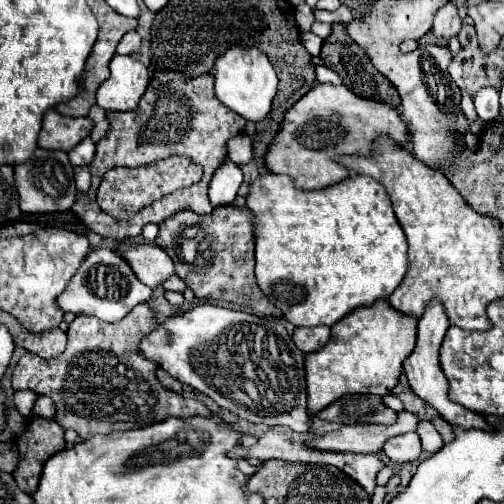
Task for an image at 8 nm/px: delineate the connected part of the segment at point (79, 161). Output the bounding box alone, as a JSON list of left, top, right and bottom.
[69,136,96,166]

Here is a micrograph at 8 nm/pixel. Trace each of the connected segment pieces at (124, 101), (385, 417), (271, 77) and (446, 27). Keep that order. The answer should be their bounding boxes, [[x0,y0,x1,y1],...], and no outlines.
[[97,56,149,110],[319,394,397,424],[215,48,279,122],[431,4,463,42]]

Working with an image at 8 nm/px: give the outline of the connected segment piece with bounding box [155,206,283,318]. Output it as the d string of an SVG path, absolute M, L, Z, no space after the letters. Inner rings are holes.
M221 206L207 216L197 216L195 212L177 212L171 220L159 224L159 236L155 244L173 256L177 276L195 292L199 300L227 300L241 306L251 306L263 316L281 318L281 310L269 302L269 298L261 292L255 280L255 232L253 232L253 212L249 208L237 206ZM193 236L195 240L195 256L191 262L185 262L181 242Z

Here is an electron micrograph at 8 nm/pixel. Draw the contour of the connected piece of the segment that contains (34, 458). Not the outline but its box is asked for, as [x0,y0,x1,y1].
[13,416,65,494]

